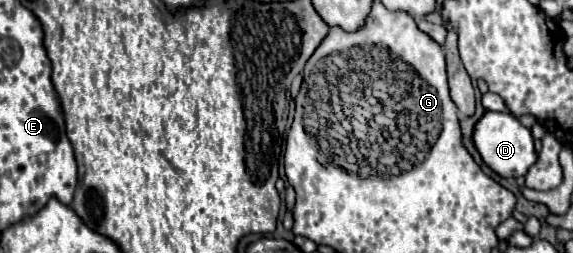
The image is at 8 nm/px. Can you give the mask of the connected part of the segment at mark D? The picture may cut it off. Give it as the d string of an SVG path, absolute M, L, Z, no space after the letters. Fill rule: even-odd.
M487 111L481 121L475 125L473 141L477 151L481 153L483 161L501 177L505 179L517 179L525 177L527 171L537 163L537 151L535 151L535 141L531 135L531 129L519 123L519 119L511 113L493 113Z

